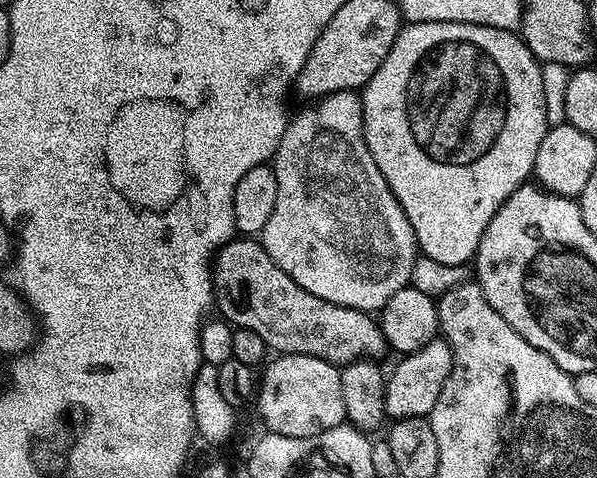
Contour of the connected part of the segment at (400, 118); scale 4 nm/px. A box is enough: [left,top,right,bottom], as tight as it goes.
[360,22,550,266]

